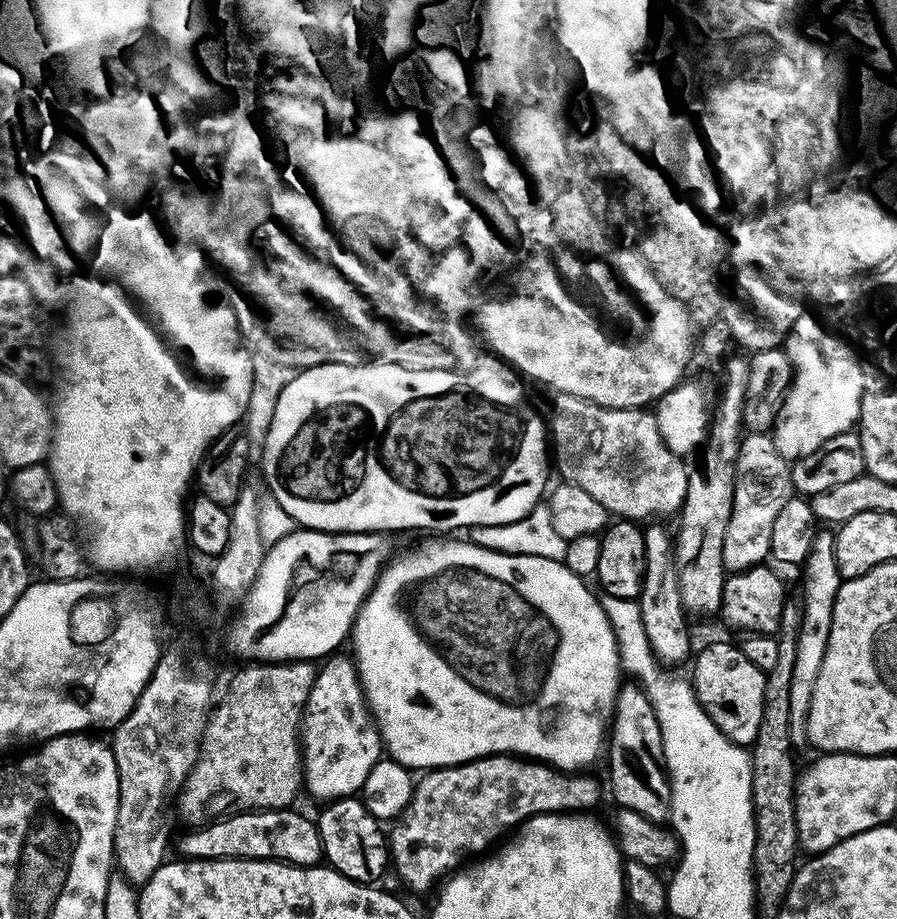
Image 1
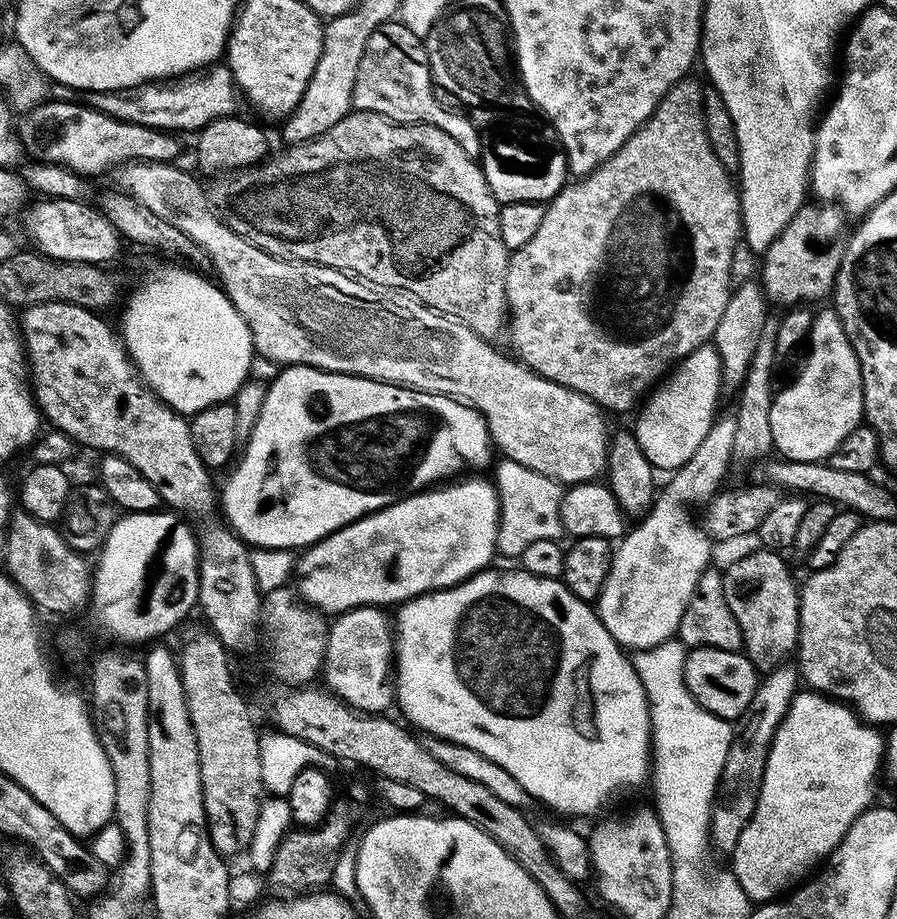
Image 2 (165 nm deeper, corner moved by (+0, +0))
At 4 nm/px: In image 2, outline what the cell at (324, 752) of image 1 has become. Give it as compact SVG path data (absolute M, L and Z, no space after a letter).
M383 607L352 608L331 621L322 680L328 691L365 714L384 714L394 704L394 624Z

